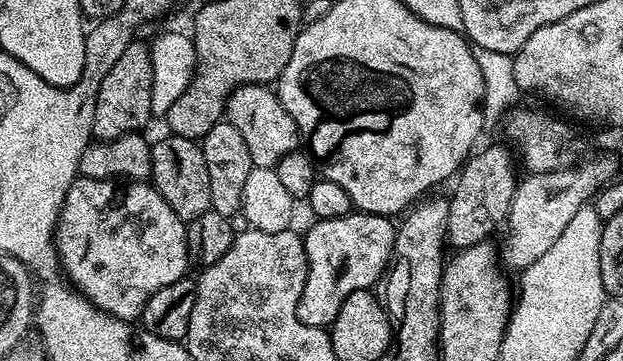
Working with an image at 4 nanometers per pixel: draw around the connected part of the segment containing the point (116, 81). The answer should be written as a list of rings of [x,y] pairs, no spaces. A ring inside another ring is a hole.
[[[135,41],[120,53],[120,58],[112,69],[100,81],[100,89],[94,106],[94,134],[98,141],[115,139],[132,135],[143,130],[149,119],[152,119],[152,57],[149,46],[144,42]]]

